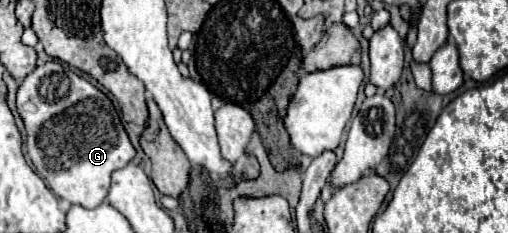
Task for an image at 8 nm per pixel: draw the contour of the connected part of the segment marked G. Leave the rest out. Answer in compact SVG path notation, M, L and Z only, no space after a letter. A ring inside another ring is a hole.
M61 62L37 66L19 86L17 112L27 130L27 154L47 186L71 204L95 208L105 202L111 174L135 158L113 102Z

